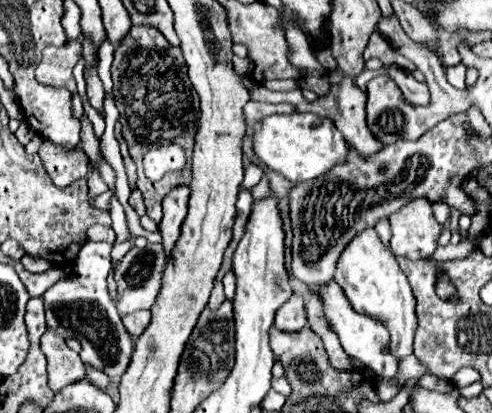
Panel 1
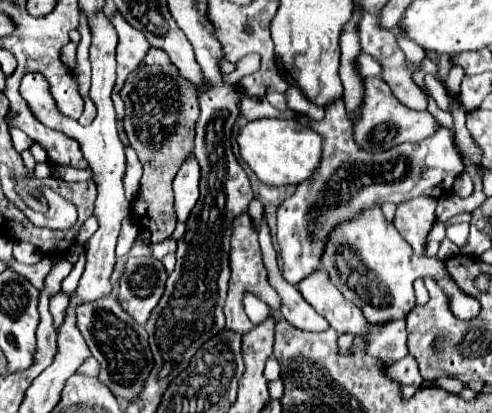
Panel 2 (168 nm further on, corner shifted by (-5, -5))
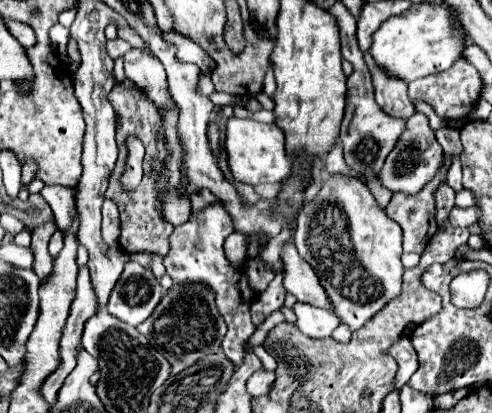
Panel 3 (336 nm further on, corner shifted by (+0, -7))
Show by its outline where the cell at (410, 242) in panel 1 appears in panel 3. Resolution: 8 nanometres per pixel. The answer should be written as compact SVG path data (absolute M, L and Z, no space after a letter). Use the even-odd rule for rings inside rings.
M444 154L444 162L438 170L438 174L418 192L418 194L406 194L406 192L396 192L390 200L390 204L386 206L386 214L398 222L404 230L404 252L416 252L416 254L422 254L428 240L438 232L438 226L436 226L436 220L434 220L434 212L436 212L436 202L434 202L434 192L438 190L438 186L442 186L446 182L446 174L448 174L448 168L452 164L452 154Z

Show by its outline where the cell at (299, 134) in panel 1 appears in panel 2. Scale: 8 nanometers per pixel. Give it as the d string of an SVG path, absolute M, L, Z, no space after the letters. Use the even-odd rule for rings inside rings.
M261 118L245 124L237 138L241 158L251 166L257 178L269 186L289 186L301 184L311 178L311 174L321 164L323 136L297 120L281 118Z

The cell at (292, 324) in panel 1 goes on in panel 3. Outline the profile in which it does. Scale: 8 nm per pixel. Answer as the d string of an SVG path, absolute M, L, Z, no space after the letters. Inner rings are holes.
M296 304L294 312L298 316L296 326L300 328L300 332L312 338L328 338L340 324L340 318L332 310L326 310L326 308L318 308L310 304Z

